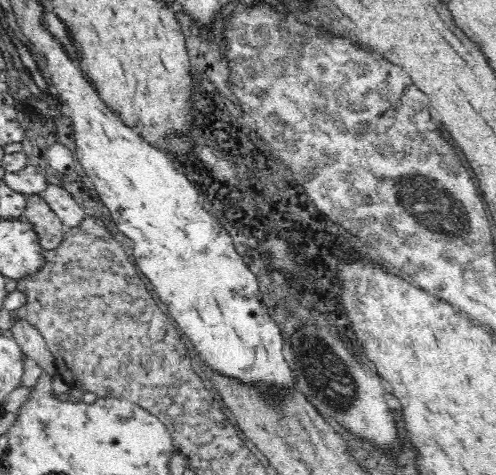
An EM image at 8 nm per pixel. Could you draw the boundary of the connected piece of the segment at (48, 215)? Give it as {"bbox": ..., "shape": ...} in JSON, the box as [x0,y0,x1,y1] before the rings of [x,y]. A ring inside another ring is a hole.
{"bbox":[22,195,66,251],"shape":[[[40,195],[27,196],[22,219],[33,224],[43,251],[55,249],[63,241],[66,227]]]}

